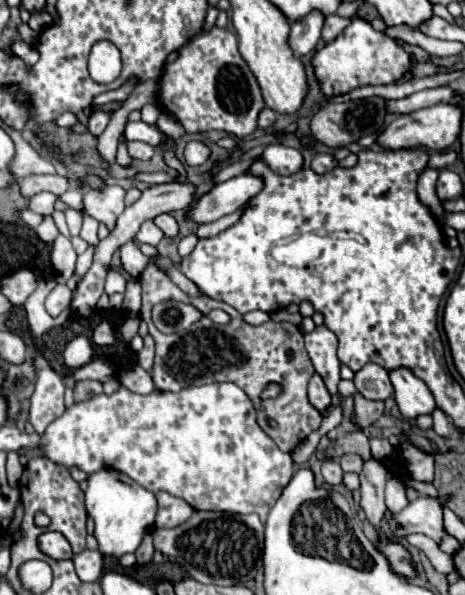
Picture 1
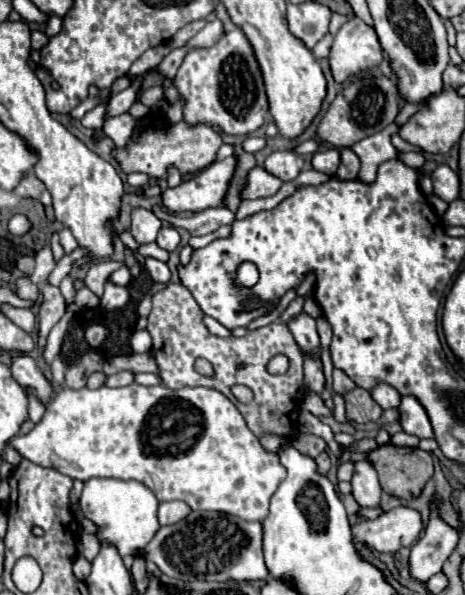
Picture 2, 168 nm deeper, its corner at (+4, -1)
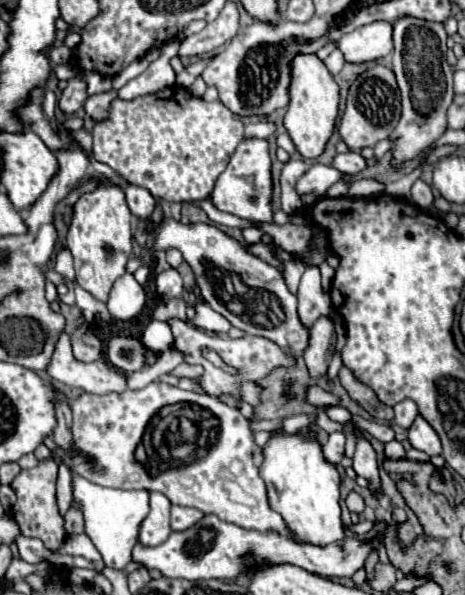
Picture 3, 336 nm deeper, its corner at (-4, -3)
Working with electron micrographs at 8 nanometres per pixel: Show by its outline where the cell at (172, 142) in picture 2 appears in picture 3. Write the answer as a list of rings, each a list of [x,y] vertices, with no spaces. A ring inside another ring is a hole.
[[[166,88],[160,94],[148,94],[130,102],[114,100],[110,118],[96,122],[92,136],[96,160],[106,162],[130,184],[150,190],[156,198],[170,202],[192,202],[210,196],[216,178],[226,168],[236,146],[242,142],[244,124],[226,106],[222,106],[220,100],[204,102],[200,98],[190,98],[188,92],[184,96],[182,88]]]

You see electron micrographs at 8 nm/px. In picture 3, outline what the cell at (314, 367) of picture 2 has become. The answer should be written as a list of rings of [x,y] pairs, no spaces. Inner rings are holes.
[[[320,318],[312,328],[310,328],[310,346],[304,350],[304,362],[308,366],[310,378],[318,380],[320,376],[326,374],[328,362],[330,362],[330,352],[334,350],[336,334],[334,334],[334,324],[330,318]]]

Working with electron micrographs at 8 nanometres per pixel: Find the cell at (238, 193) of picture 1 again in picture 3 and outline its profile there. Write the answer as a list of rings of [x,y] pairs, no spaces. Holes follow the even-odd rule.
[[[312,164],[310,170],[296,182],[296,192],[298,196],[304,196],[304,194],[324,196],[328,188],[338,180],[342,180],[342,172],[334,170],[332,166]]]

